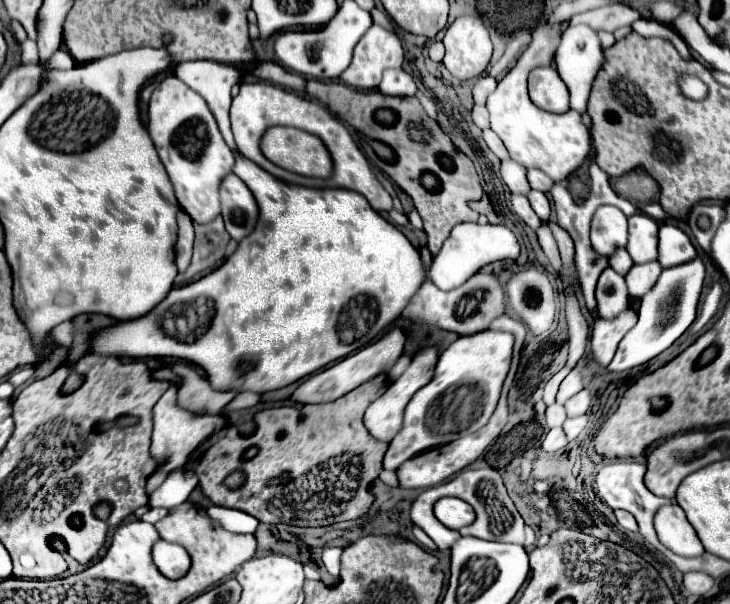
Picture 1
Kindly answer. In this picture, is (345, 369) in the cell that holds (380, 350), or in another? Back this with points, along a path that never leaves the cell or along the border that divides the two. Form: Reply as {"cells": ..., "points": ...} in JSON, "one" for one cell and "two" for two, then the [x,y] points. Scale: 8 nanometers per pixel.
{"cells":"one","points":[[362,357]]}

